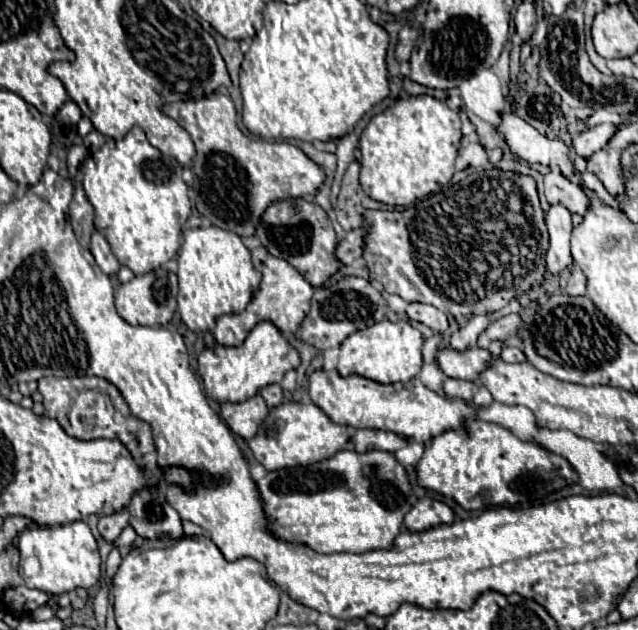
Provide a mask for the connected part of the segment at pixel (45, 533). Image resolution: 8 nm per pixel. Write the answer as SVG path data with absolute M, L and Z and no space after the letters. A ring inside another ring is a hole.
M73 521L59 527L27 527L19 535L19 555L19 573L25 585L47 595L63 595L79 587L91 589L99 583L101 577L97 541L85 521Z

